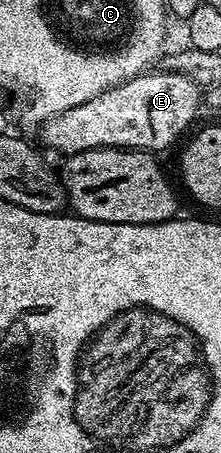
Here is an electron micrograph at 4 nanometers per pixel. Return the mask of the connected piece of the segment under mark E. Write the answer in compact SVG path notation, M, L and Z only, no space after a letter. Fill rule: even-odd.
M144 71L139 76L121 83L116 89L107 89L101 95L73 107L69 111L59 113L38 126L39 137L51 149L62 155L80 153L90 149L137 149L140 151L156 151L167 149L191 124L201 109L201 89L192 77L180 73L166 71Z

